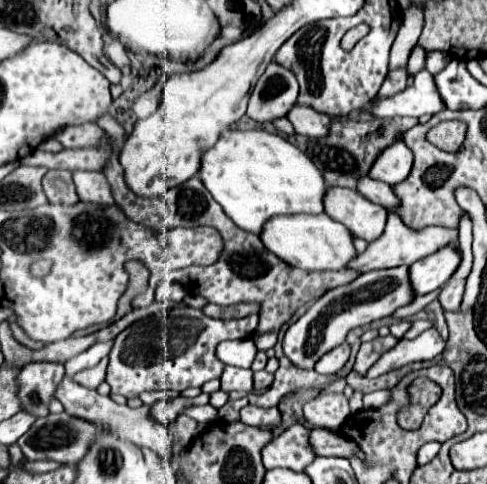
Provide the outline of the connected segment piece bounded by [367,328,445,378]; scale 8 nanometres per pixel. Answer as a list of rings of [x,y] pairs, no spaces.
[[[435,328],[425,330],[421,336],[413,340],[399,340],[395,348],[385,352],[367,372],[367,378],[377,378],[385,372],[391,372],[395,368],[401,368],[411,362],[421,362],[421,360],[433,360],[439,356],[445,348],[443,338]]]

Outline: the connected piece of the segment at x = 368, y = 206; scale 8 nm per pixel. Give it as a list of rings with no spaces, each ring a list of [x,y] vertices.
[[[327,188],[323,206],[333,220],[341,222],[353,236],[367,242],[379,238],[387,220],[387,210],[363,198],[357,190]]]

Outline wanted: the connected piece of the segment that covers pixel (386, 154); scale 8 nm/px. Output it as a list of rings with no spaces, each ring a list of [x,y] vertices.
[[[395,140],[375,158],[369,176],[393,186],[395,182],[403,182],[403,178],[407,178],[411,166],[413,166],[411,150],[405,146],[403,140],[399,142]]]

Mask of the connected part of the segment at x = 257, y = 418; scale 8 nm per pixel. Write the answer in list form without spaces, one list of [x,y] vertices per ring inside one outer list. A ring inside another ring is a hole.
[[[245,406],[241,408],[241,422],[247,426],[259,426],[259,424],[271,424],[279,426],[281,414],[279,410],[273,408],[259,408],[259,406]]]

